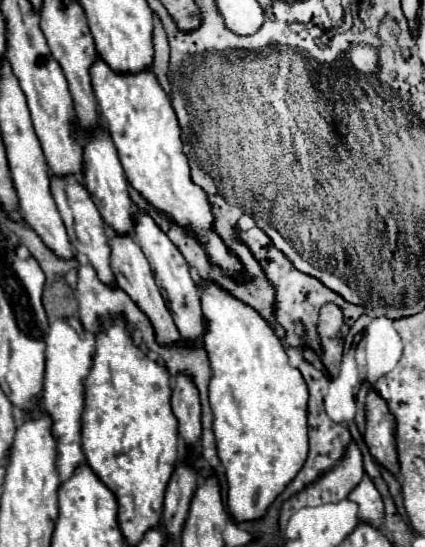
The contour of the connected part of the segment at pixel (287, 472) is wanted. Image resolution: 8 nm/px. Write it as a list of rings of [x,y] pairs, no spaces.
[[[200,282],[202,312],[208,320],[204,334],[204,348],[212,366],[210,380],[210,406],[214,412],[214,436],[218,458],[224,466],[228,482],[228,510],[234,522],[252,522],[264,518],[268,506],[284,492],[286,484],[294,480],[308,456],[308,422],[306,404],[308,388],[302,374],[288,364],[286,348],[278,334],[272,332],[266,320],[250,306],[232,298],[228,292],[214,284]]]

